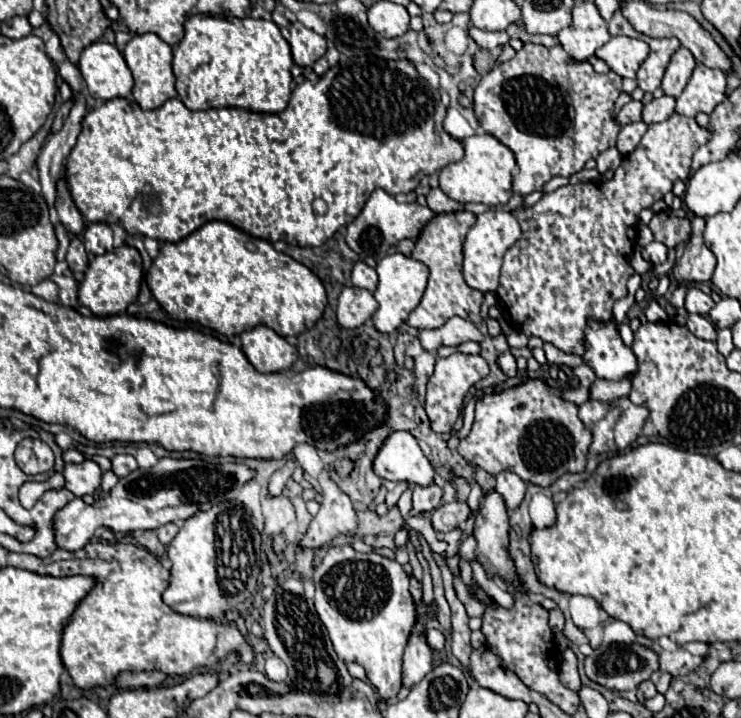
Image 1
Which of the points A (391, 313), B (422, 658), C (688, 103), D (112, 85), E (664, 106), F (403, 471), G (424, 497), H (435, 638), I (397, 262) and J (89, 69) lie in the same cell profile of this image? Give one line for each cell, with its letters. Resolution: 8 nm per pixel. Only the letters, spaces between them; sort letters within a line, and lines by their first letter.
A I
B
C
D J
E
F
G
H

